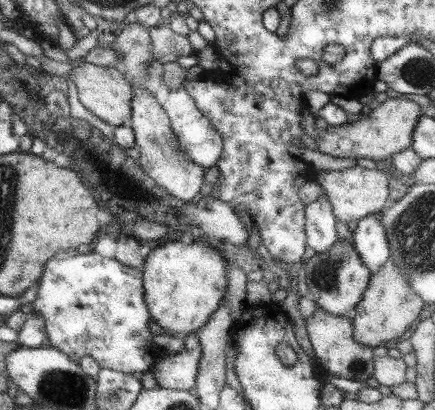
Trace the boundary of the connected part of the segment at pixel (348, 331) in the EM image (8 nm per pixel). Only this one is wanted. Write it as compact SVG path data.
M317 306L314 315L307 318L307 334L311 341L316 360L333 377L344 377L352 381L366 382L373 376L373 348L356 343L353 338L353 325L344 316L330 315Z

